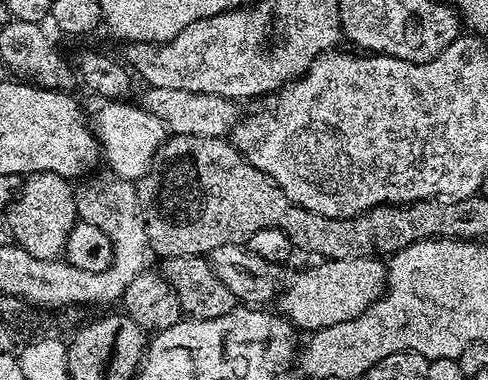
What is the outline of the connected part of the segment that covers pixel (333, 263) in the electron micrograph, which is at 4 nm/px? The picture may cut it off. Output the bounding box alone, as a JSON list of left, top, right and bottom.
[276,256,387,333]

